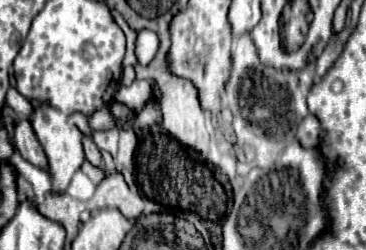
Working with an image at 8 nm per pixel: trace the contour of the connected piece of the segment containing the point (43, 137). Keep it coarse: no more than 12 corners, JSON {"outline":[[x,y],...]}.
{"outline":[[41,105],[29,117],[47,155],[51,191],[65,193],[85,155],[69,115]]}

